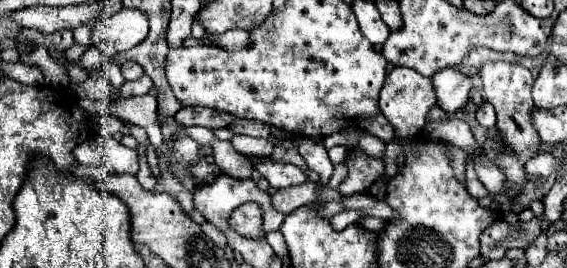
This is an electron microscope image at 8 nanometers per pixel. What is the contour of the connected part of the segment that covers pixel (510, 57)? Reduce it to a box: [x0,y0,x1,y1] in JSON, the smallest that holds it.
[455,48,517,76]

